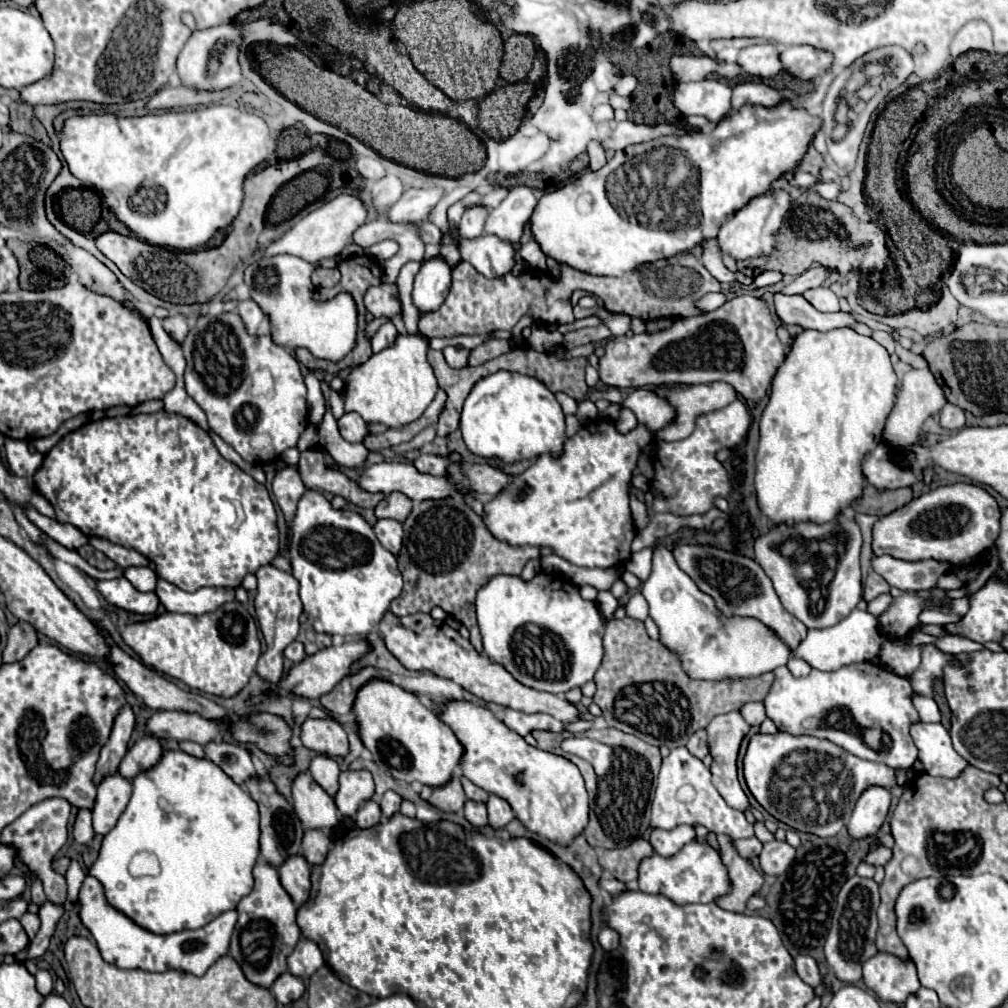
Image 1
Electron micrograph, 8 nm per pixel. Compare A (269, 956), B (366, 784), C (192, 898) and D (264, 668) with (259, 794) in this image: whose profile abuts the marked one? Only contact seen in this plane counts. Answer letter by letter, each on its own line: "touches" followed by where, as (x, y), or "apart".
A: touches (269, 862)
B: apart
C: touches (259, 817)
D: apart

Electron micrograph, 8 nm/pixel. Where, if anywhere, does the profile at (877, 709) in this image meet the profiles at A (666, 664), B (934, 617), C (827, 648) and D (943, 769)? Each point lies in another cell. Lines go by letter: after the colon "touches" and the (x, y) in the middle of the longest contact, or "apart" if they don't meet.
A: touches (770, 685)
B: apart
C: touches (842, 667)
D: touches (912, 739)

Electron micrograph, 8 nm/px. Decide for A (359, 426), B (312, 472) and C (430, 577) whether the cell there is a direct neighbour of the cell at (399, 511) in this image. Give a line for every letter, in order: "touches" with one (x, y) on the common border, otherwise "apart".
A: apart
B: touches (378, 503)
C: touches (409, 514)

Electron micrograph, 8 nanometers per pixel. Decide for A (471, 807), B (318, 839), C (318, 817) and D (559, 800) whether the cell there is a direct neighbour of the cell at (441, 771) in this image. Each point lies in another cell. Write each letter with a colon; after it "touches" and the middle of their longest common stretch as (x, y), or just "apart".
A: apart
B: apart
C: apart
D: touches (456, 738)

